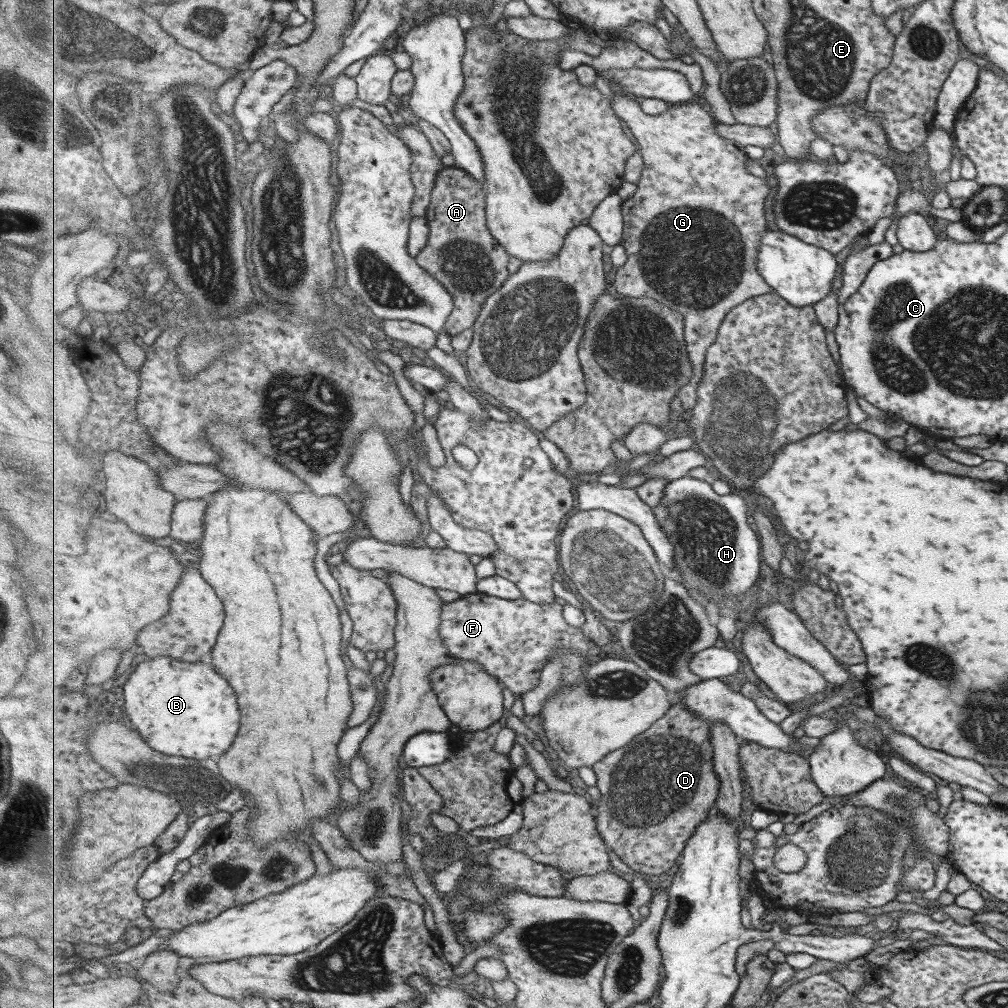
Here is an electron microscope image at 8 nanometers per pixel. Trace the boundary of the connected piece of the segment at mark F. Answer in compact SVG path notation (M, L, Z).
M471 593L461 596L444 606L443 622L440 631L450 651L458 658L478 662L485 672L497 677L502 685L511 692L529 693L541 685L541 675L546 664L552 659L552 654L560 648L576 650L582 654L594 657L597 649L591 637L581 628L571 626L564 616L564 606L552 602L551 604L537 604L521 597L517 600L507 600L503 597L489 596L483 593Z

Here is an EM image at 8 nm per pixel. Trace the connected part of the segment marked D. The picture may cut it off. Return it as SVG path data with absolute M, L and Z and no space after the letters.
M675 702L670 711L661 720L658 720L649 731L642 732L627 746L617 749L615 752L608 754L605 759L601 759L601 762L594 764L592 769L597 776L596 787L601 792L598 815L596 816L598 831L606 841L608 848L631 869L645 873L645 875L657 877L661 877L661 874L667 874L685 850L686 842L694 835L697 827L708 819L708 812L715 808L720 791L720 778L714 769L714 744L712 743L710 731L711 724L709 722L693 714L684 704Z

